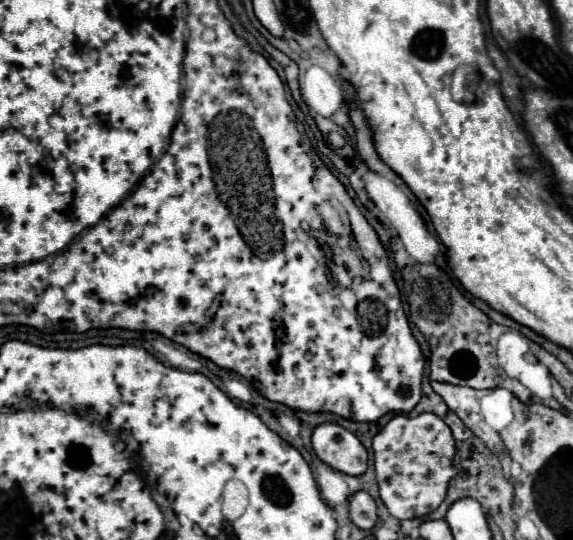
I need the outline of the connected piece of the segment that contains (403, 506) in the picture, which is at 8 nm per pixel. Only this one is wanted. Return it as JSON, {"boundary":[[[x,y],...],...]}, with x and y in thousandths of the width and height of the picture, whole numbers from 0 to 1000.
{"boundary":[[[735,765],[728,772],[686,772],[651,813],[654,880],[661,917],[693,961],[724,961],[756,950],[777,924],[784,891],[798,883],[791,861],[794,813],[787,794],[759,765]]]}

